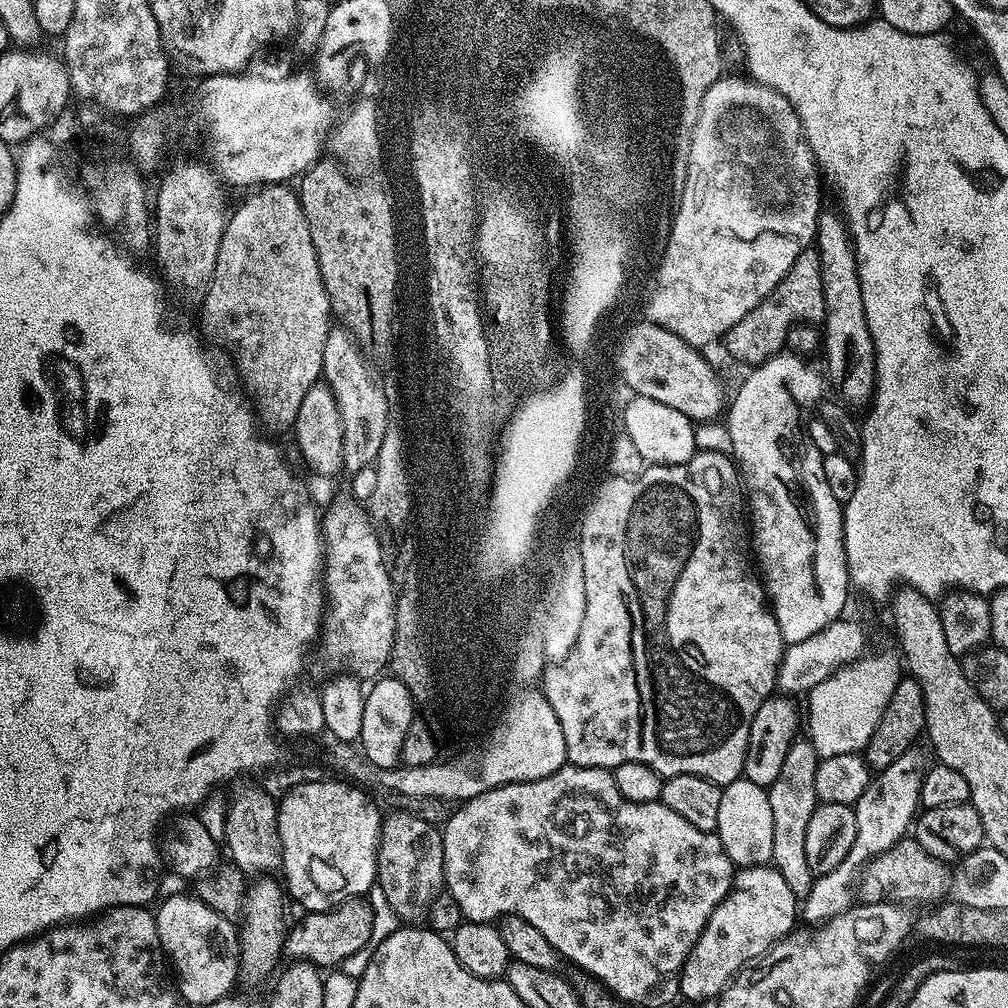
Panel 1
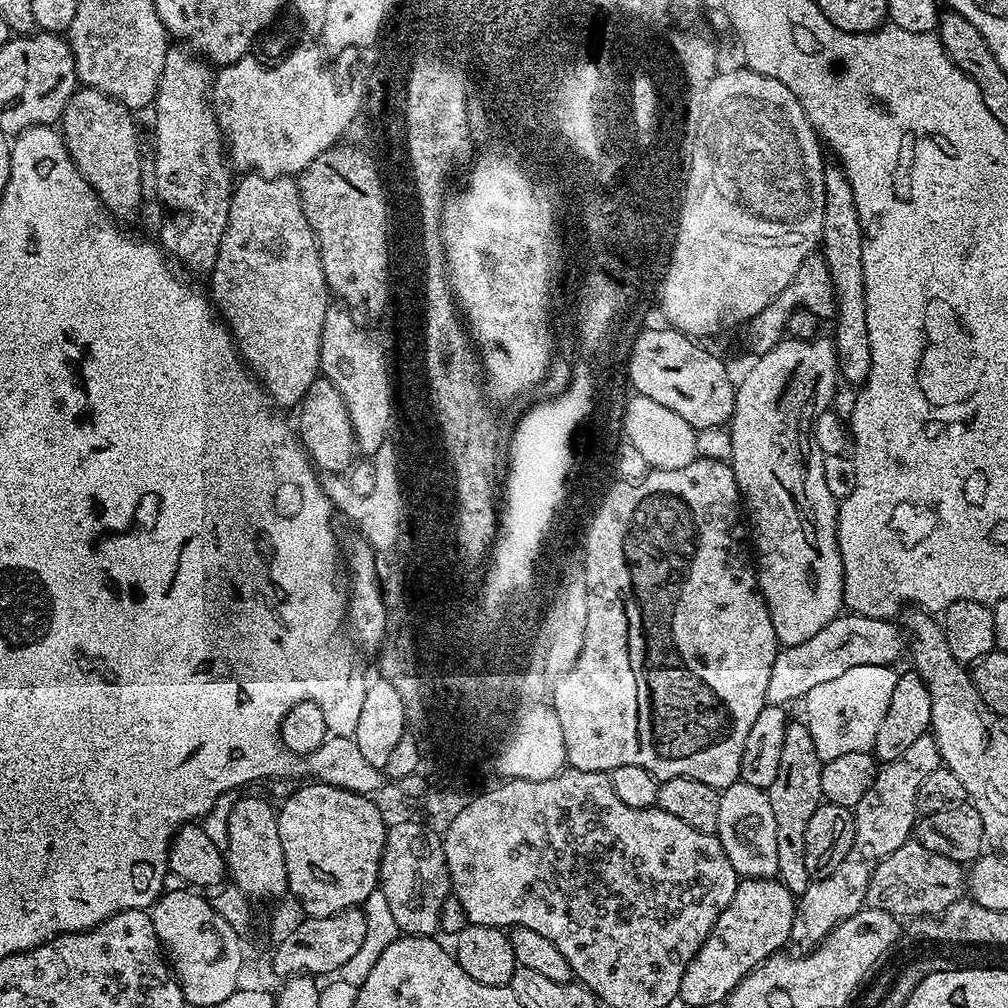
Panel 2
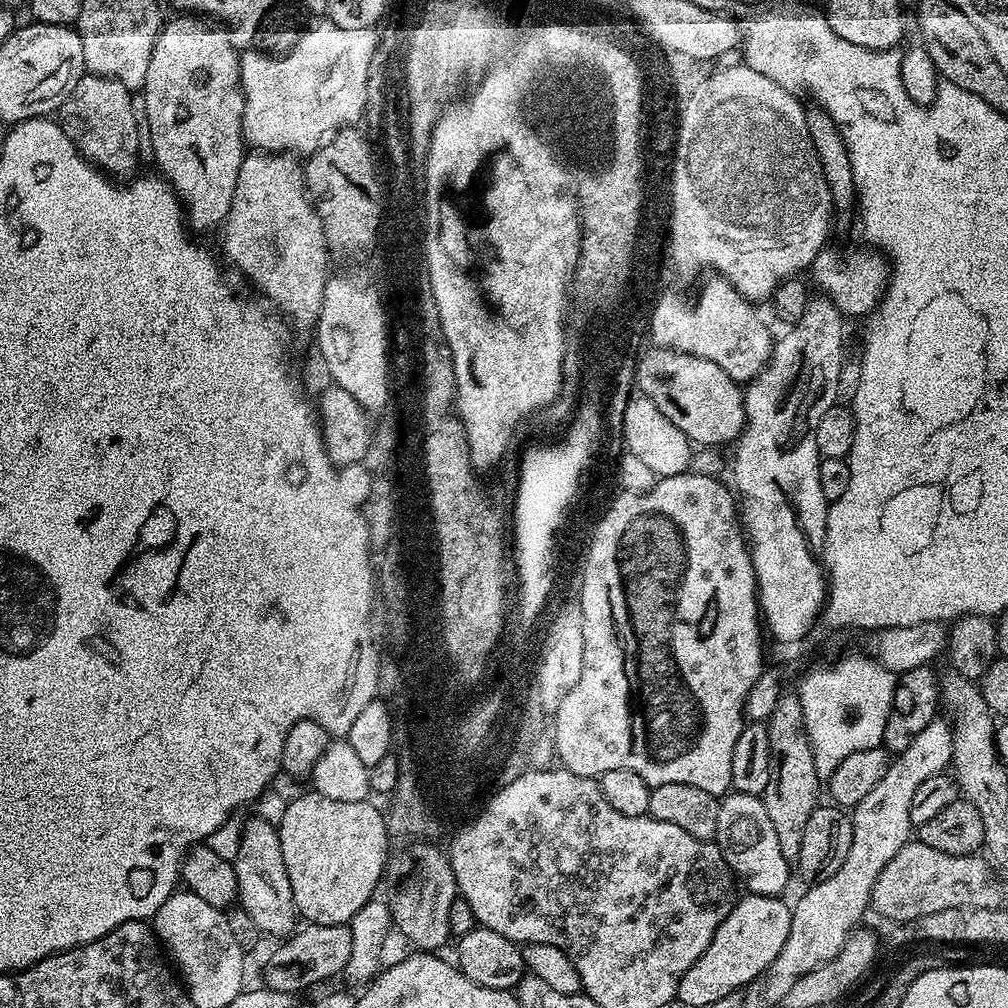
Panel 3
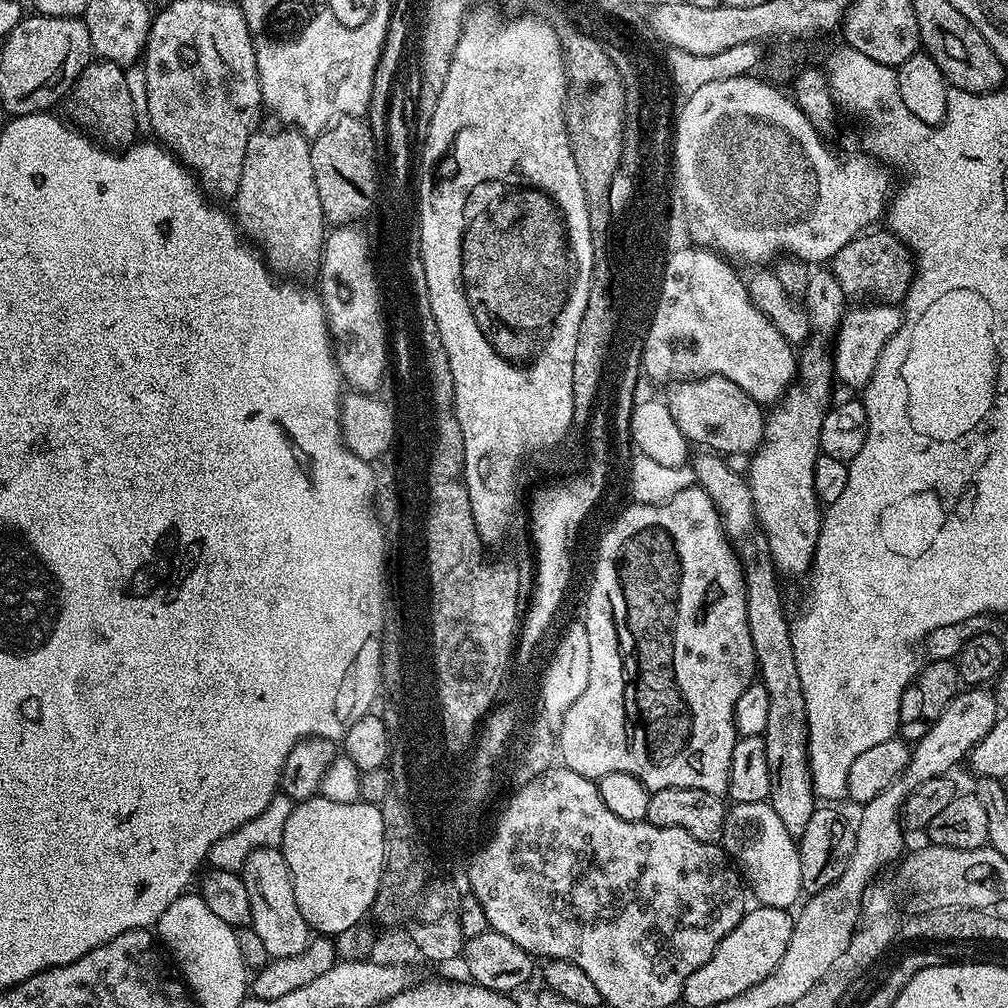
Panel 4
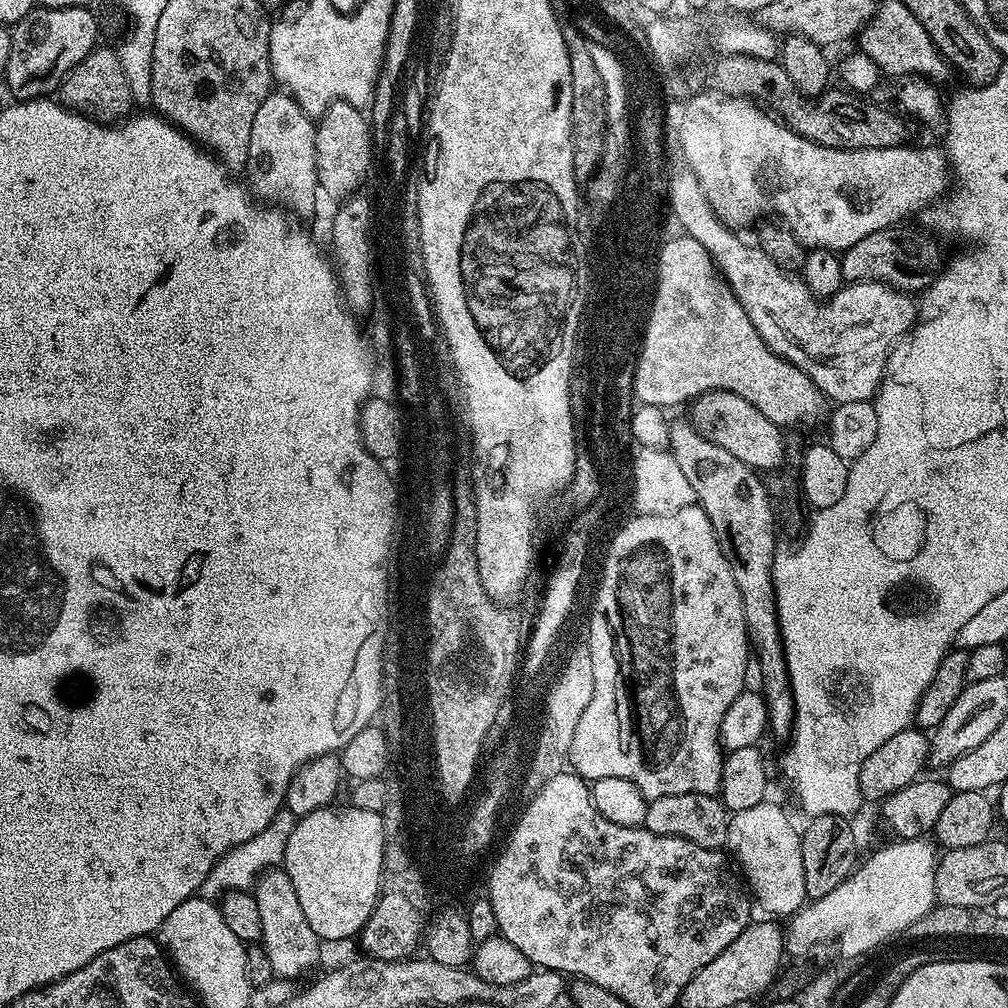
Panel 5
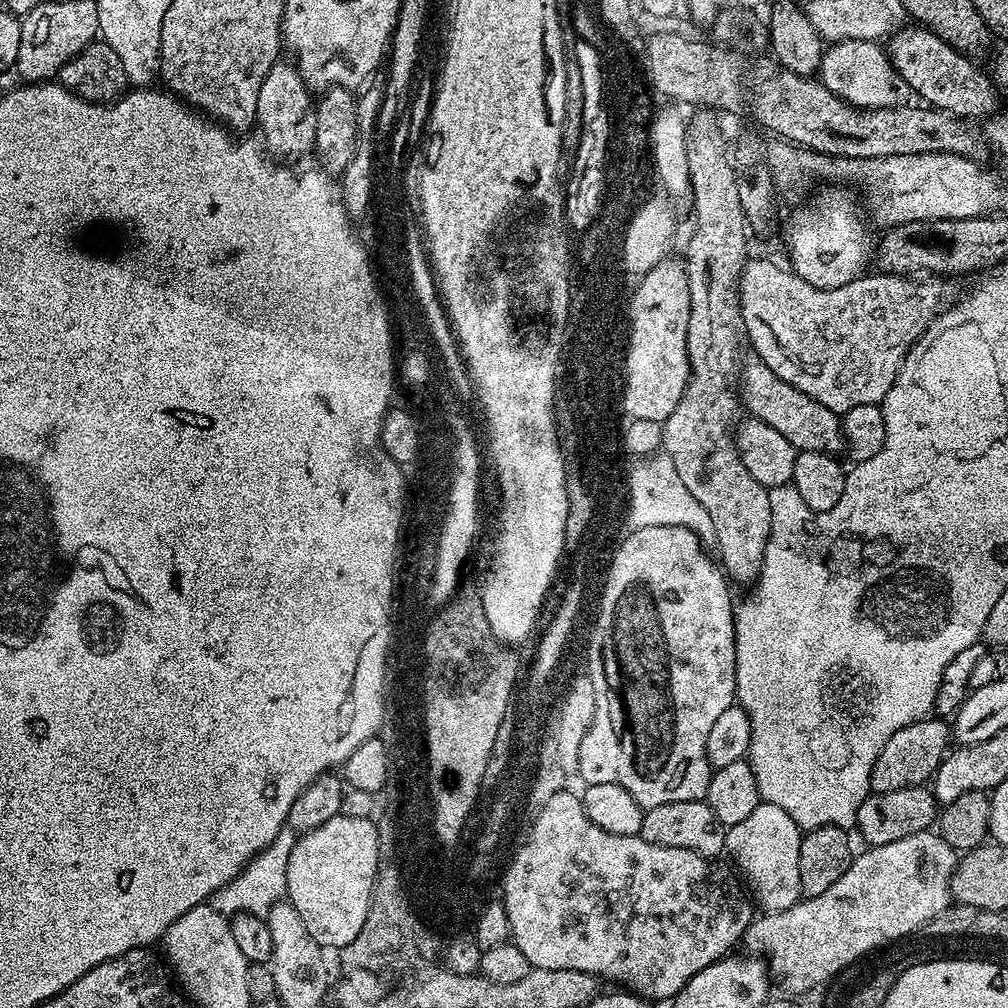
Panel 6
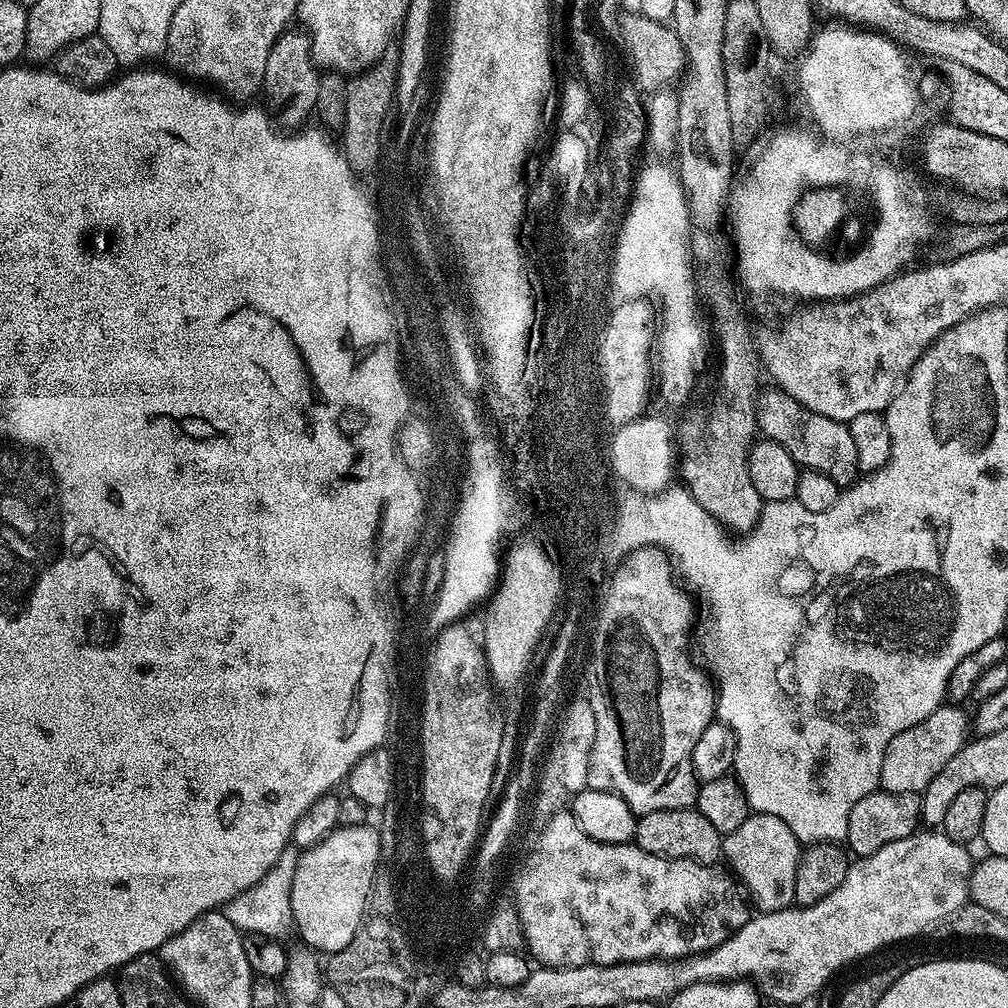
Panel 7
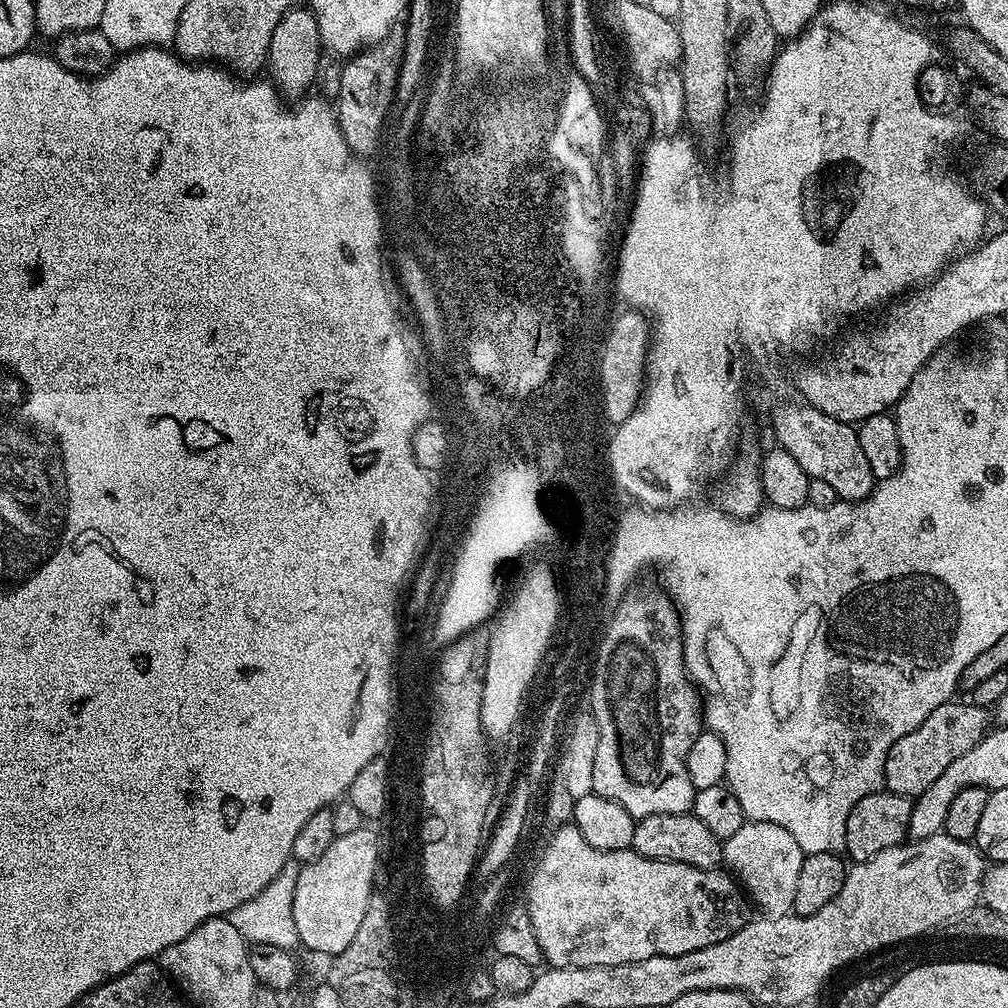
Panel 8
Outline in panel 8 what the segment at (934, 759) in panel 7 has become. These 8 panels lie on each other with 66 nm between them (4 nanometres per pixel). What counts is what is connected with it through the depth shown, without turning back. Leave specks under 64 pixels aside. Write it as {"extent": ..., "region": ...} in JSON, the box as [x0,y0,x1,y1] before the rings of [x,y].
{"extent":[884,702,990,798],"region":[[[971,702],[956,703],[938,706],[938,710],[918,726],[918,730],[902,734],[902,738],[890,746],[884,767],[884,788],[887,791],[909,798],[921,796],[957,758],[962,758],[966,750],[974,750],[976,743],[986,735],[990,728],[989,709],[979,708]]]}

